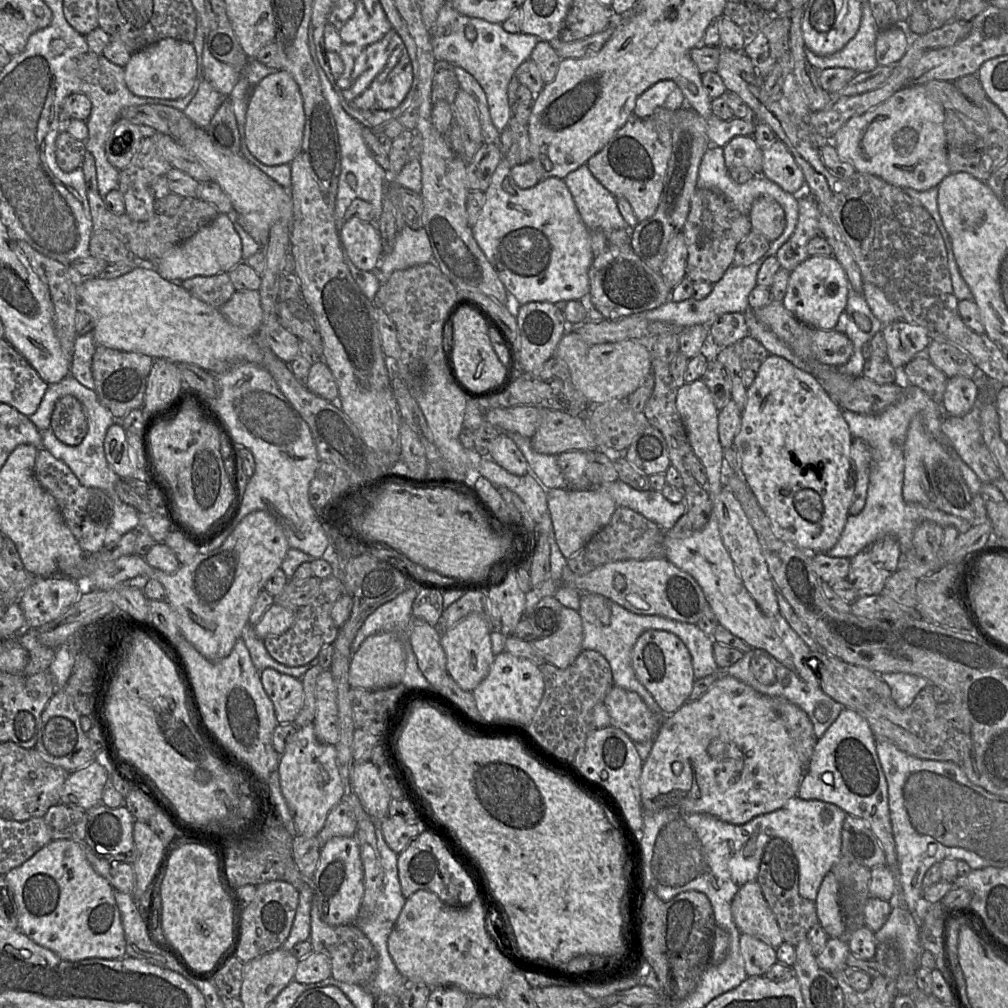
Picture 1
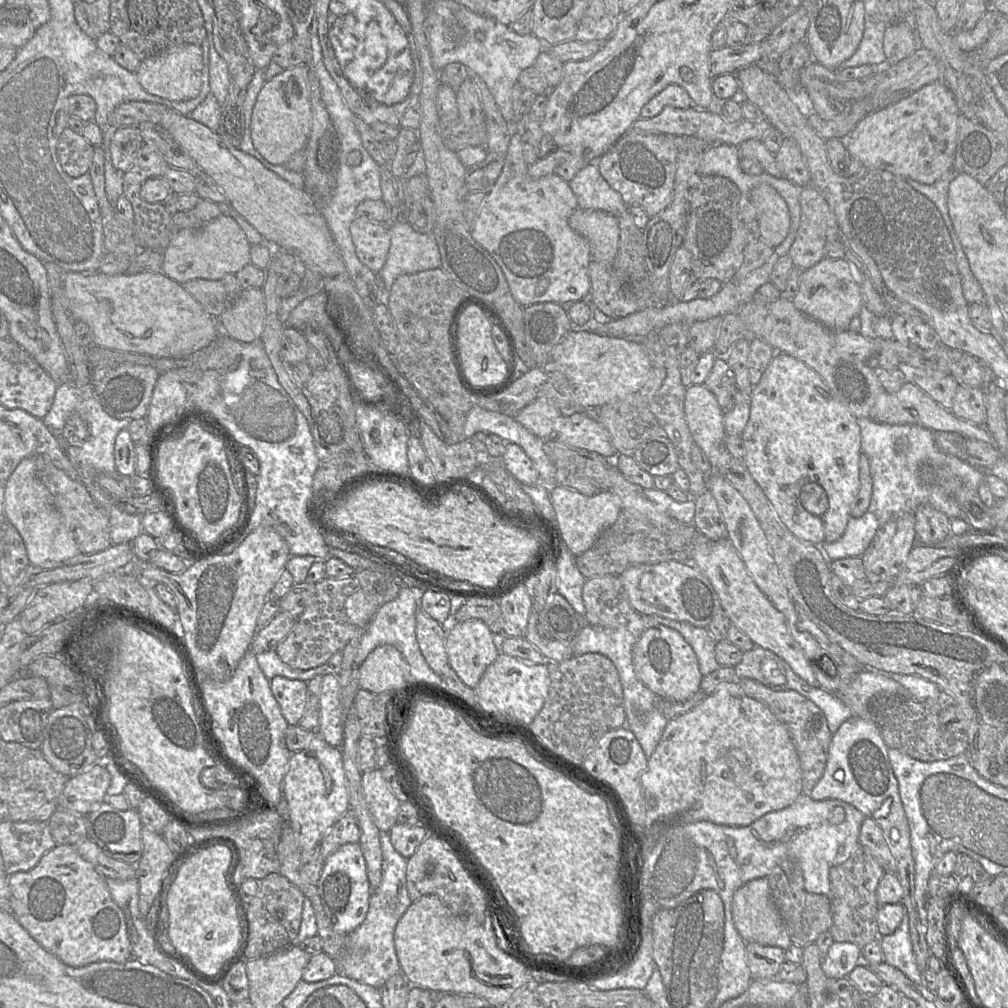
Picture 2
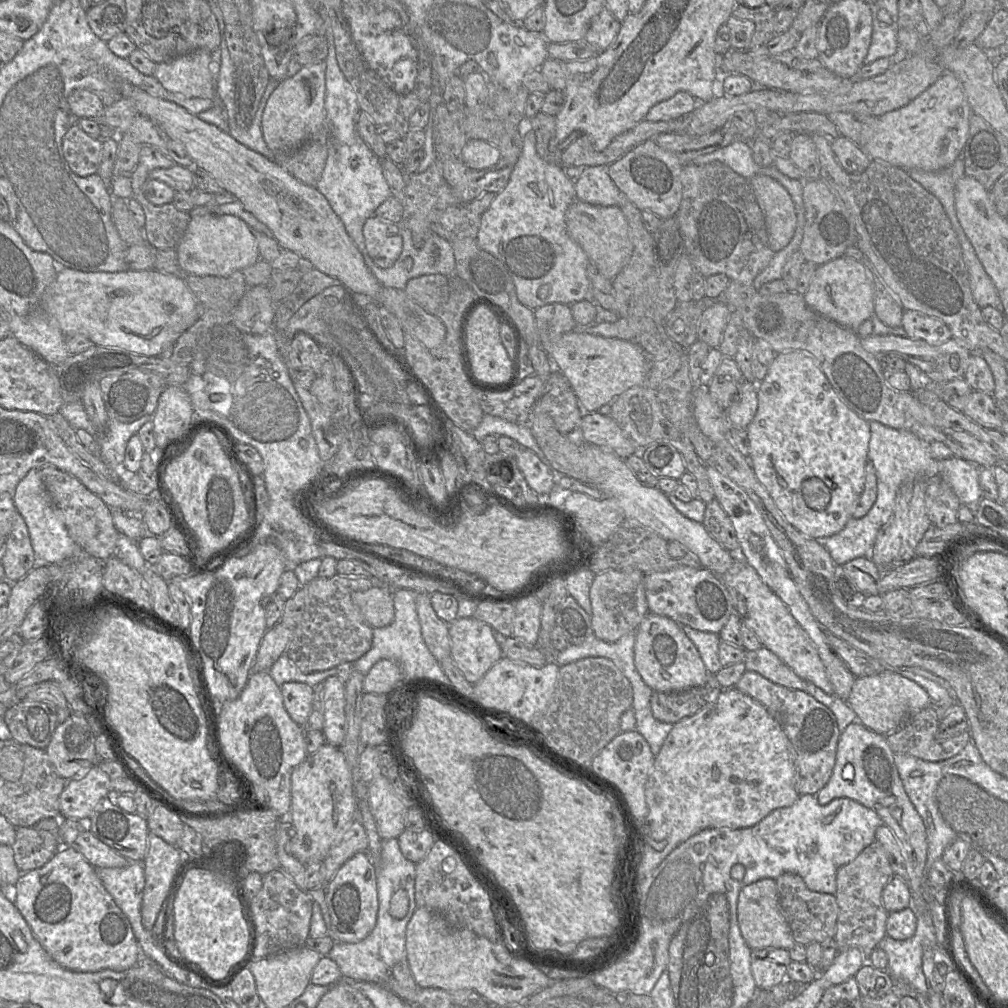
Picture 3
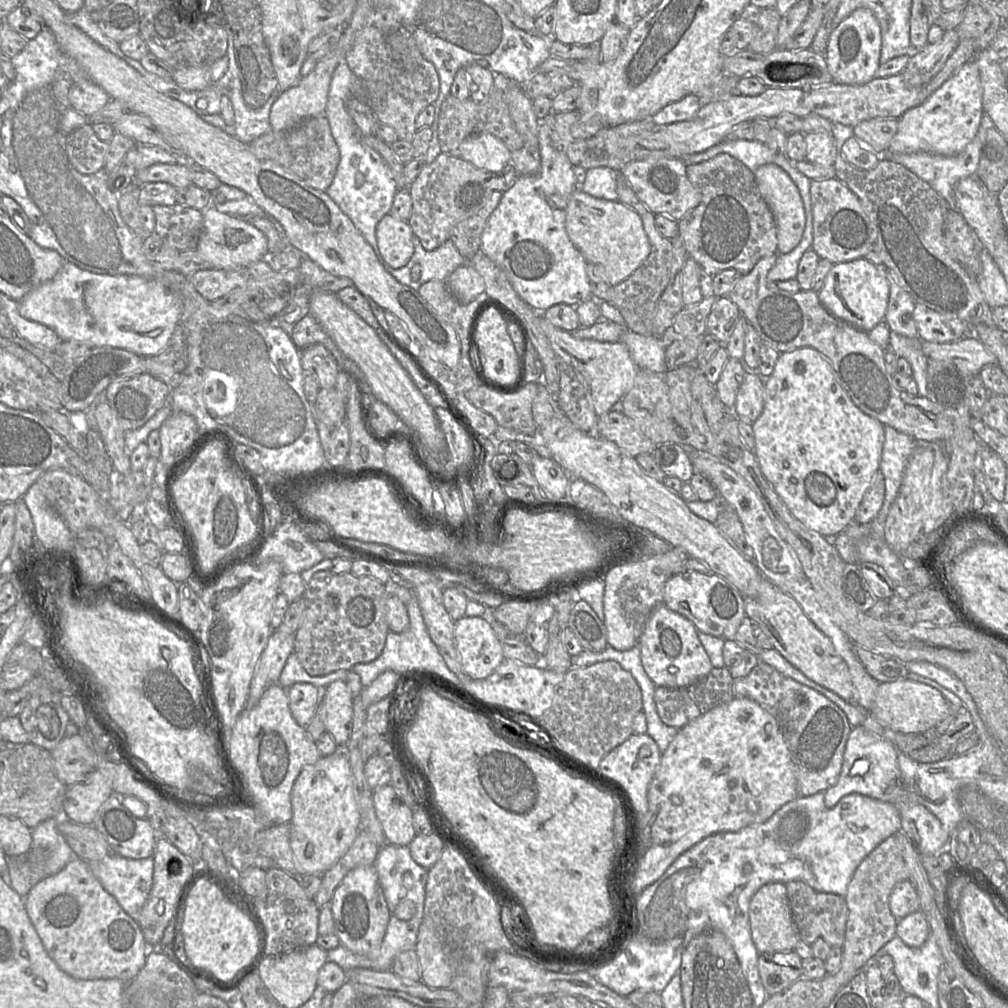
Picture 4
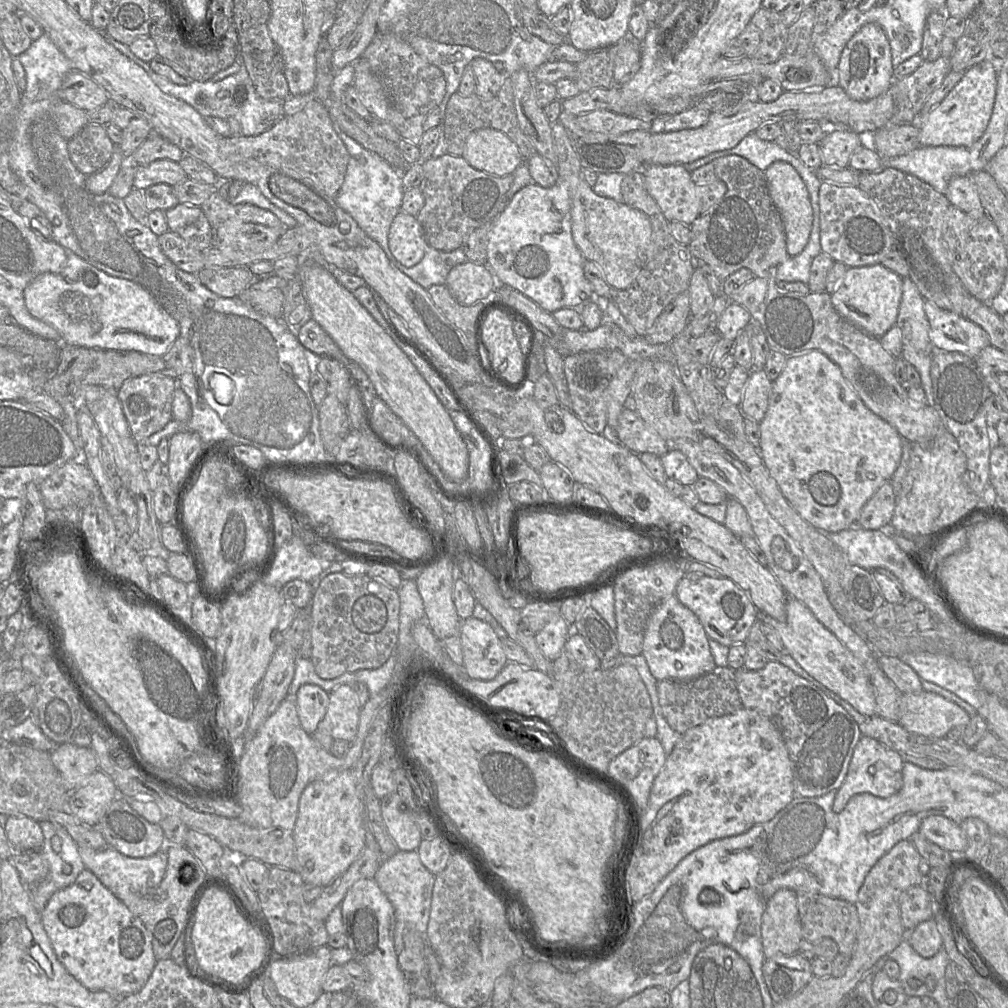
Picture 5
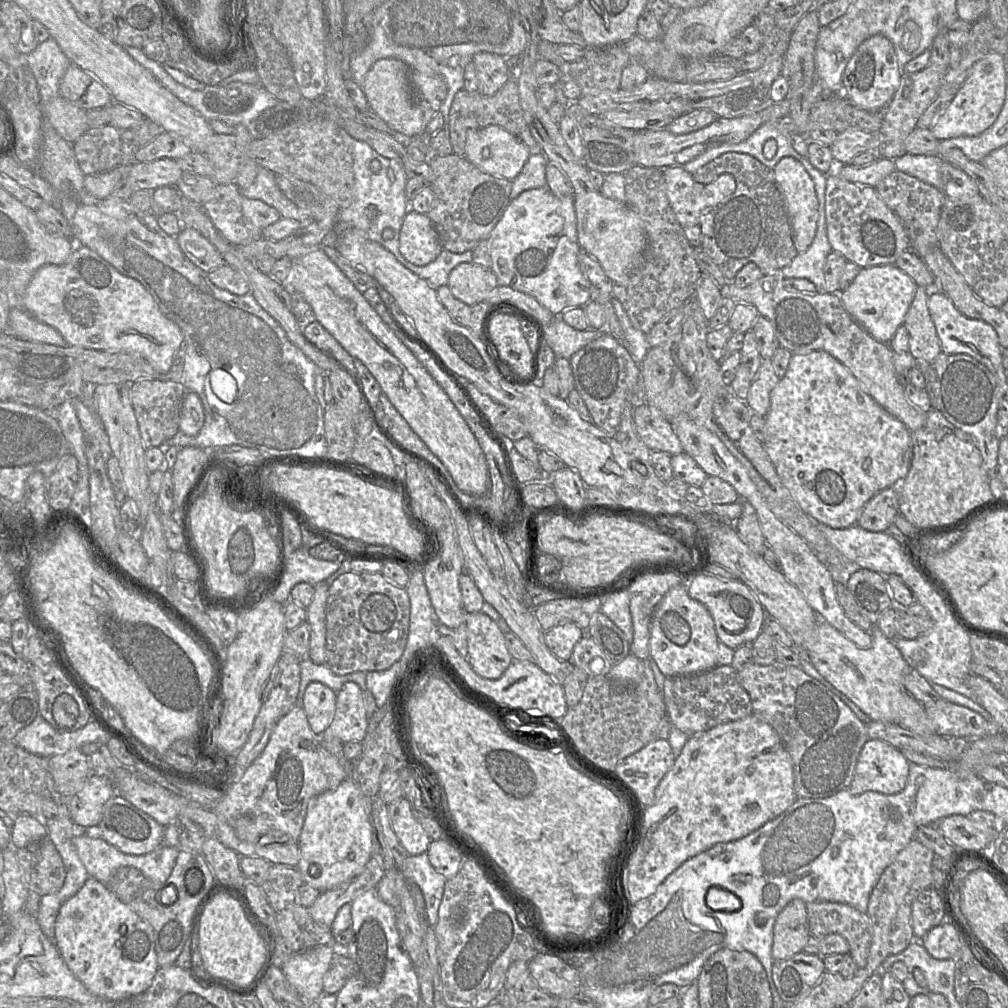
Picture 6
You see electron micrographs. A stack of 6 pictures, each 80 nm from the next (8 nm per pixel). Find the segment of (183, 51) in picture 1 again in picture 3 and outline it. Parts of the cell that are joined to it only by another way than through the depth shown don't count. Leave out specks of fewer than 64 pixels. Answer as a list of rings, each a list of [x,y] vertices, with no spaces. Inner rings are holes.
[[[198,49],[168,62],[158,63],[153,76],[168,91],[187,98],[214,99],[209,64],[210,50]]]

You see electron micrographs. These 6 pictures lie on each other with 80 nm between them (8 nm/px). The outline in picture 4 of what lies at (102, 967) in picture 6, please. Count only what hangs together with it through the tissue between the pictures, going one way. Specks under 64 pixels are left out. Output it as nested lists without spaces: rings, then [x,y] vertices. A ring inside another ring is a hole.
[[[75,856],[61,871],[32,886],[24,897],[25,908],[48,955],[60,969],[80,980],[132,981],[144,967],[149,953],[138,923],[131,918],[92,873],[87,861]]]

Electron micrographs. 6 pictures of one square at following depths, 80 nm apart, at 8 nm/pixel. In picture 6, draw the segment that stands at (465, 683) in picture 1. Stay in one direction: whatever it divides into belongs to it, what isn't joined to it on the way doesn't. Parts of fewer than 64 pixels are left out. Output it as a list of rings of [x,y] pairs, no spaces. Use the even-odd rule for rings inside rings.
[[[479,611],[467,614],[466,628],[472,669],[486,679],[500,678],[514,660],[496,622]]]

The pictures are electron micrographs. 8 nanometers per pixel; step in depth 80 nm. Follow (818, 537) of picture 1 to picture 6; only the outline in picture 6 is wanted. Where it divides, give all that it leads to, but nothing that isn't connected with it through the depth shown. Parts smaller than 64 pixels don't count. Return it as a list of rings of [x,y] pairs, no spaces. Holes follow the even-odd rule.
[[[814,350],[805,354],[792,354],[785,375],[780,378],[770,394],[770,408],[765,417],[765,440],[763,442],[767,454],[775,466],[784,486],[799,503],[802,510],[818,522],[832,528],[846,528],[857,524],[860,514],[867,502],[879,491],[897,486],[907,476],[912,461],[912,432],[897,417],[890,414],[868,394],[852,374],[838,359],[824,350]]]

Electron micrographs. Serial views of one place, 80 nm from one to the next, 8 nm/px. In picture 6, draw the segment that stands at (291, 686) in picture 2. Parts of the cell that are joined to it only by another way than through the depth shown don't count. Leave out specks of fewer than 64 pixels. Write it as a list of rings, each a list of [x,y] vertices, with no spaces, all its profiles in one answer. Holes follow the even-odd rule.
[[[321,682],[310,683],[304,693],[302,708],[314,734],[323,734],[331,724],[337,693]]]

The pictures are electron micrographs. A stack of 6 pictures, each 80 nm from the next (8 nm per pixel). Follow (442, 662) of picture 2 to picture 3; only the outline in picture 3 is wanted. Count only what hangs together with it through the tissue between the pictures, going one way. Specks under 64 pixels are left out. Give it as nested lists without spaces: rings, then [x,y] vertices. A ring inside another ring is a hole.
[[[416,593],[416,609],[424,642],[440,663],[450,655],[449,624],[436,614],[430,595]]]

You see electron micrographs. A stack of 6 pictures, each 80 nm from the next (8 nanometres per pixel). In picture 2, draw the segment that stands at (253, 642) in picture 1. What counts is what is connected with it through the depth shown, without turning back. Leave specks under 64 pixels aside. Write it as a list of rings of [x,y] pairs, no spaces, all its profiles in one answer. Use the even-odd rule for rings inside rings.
[[[269,650],[256,655],[258,665],[264,675],[271,680],[275,676],[308,682],[317,675],[332,674],[326,664],[309,670],[296,670],[284,663],[275,650]]]

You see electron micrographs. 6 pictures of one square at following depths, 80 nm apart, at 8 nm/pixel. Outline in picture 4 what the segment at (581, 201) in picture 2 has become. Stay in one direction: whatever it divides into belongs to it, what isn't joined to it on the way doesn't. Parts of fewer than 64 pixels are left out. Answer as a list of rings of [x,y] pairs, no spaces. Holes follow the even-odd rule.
[[[608,167],[590,168],[586,171],[586,178],[580,189],[599,199],[609,201],[618,200],[617,180],[620,173]]]

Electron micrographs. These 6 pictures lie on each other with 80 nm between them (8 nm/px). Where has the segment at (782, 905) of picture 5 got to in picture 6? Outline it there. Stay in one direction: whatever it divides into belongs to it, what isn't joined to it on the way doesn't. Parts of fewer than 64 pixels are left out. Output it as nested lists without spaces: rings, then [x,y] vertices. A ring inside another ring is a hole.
[[[794,899],[782,909],[775,920],[772,945],[774,959],[777,961],[787,960],[797,953],[803,952],[810,937],[812,936],[809,932],[806,903],[801,899]]]

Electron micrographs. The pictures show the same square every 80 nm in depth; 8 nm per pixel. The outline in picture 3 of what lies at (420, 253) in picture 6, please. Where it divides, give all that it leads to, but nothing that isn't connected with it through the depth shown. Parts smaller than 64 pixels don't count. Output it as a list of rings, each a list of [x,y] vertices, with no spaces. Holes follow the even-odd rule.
[[[371,216],[362,232],[365,251],[372,262],[379,268],[392,267],[402,252],[401,225]]]

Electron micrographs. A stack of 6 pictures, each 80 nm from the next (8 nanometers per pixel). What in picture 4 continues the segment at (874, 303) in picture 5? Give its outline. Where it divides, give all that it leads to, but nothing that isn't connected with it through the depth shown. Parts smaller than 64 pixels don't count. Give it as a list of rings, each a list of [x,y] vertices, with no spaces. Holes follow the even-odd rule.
[[[865,258],[835,263],[827,273],[818,297],[822,305],[835,317],[864,331],[870,331],[884,321],[890,283],[887,269],[880,269]]]

